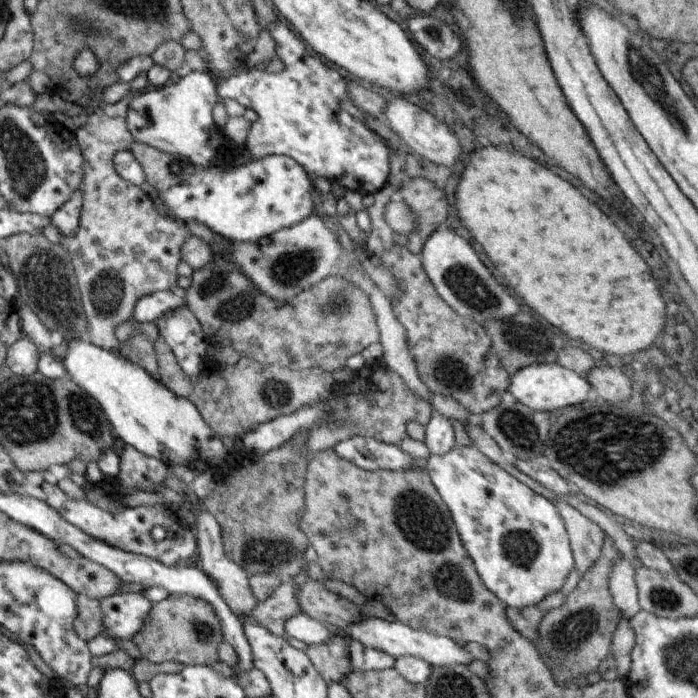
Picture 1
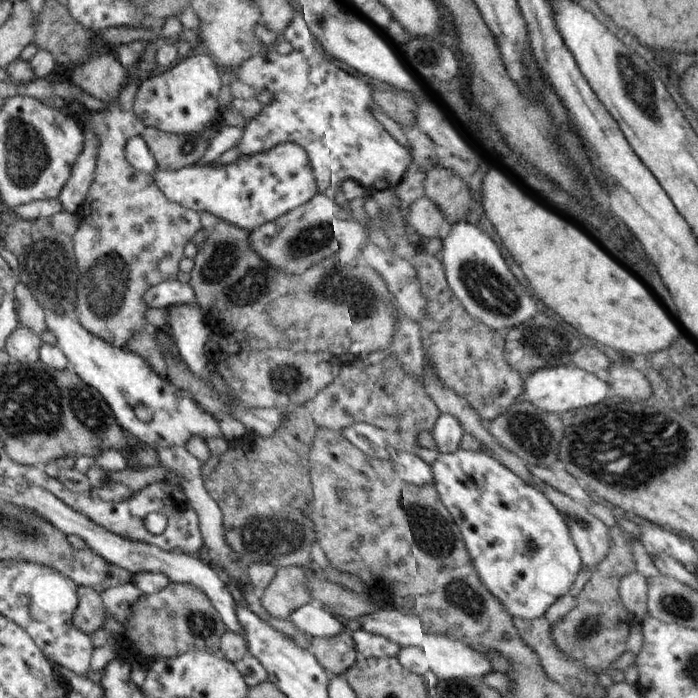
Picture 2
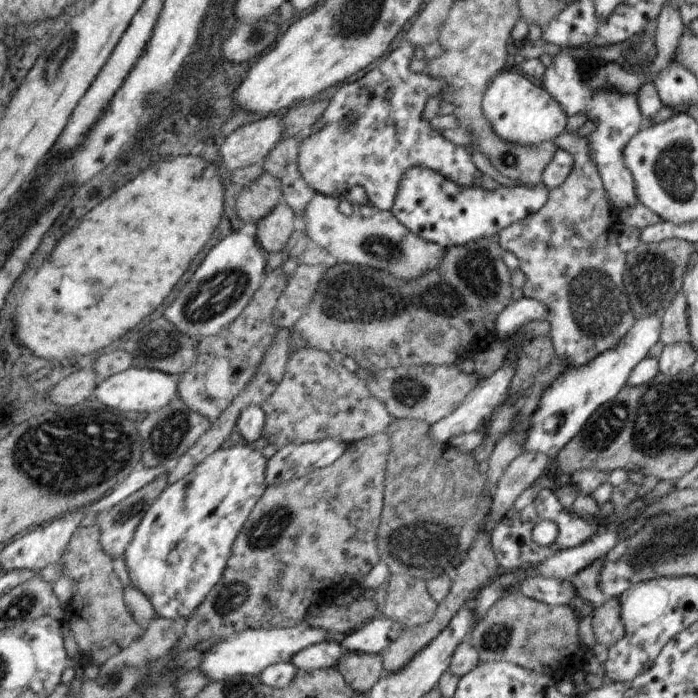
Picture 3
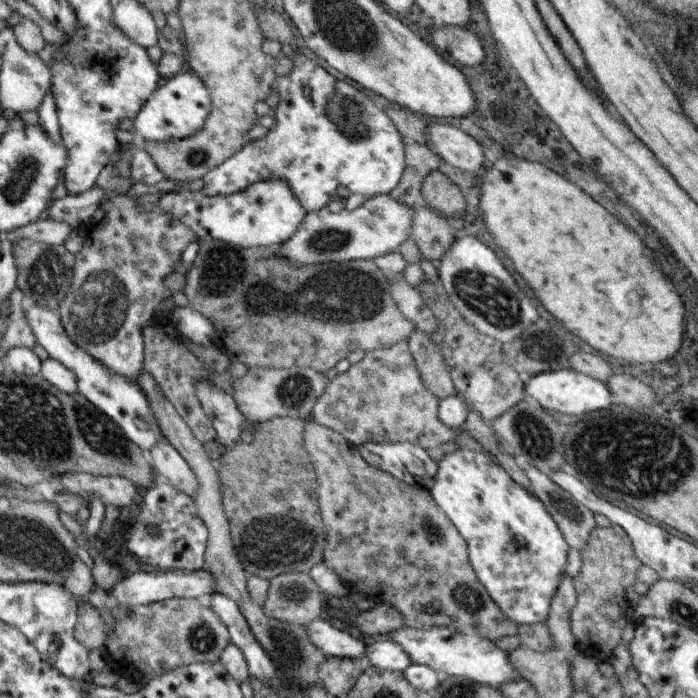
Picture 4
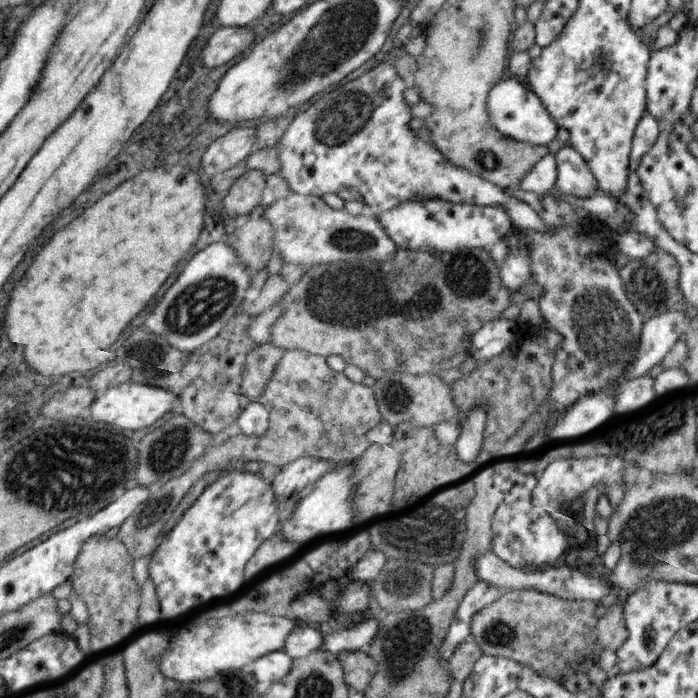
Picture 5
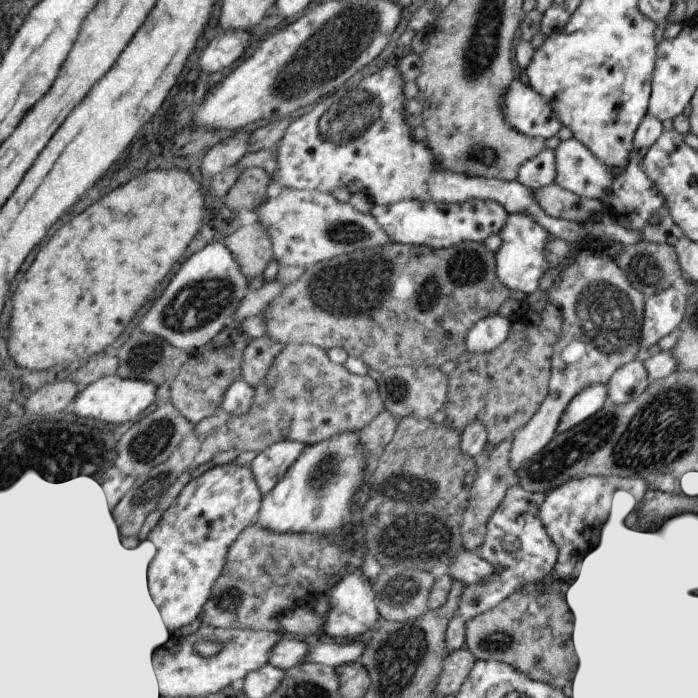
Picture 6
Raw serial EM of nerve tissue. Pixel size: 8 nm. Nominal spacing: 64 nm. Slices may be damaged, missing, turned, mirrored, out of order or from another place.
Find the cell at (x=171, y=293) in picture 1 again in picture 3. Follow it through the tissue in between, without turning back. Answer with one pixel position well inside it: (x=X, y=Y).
(x=524, y=309)

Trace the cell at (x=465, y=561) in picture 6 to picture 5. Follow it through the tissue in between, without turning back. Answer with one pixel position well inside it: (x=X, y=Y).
(x=569, y=582)

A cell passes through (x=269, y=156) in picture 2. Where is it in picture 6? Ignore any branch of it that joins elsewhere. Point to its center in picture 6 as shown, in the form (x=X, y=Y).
(x=443, y=225)

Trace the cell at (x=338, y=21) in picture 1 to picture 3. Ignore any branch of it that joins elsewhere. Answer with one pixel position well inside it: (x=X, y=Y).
(x=357, y=24)

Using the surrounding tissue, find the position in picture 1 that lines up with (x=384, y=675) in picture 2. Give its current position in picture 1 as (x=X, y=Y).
(x=383, y=686)

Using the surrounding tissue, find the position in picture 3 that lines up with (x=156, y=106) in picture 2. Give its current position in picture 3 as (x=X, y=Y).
(x=546, y=121)

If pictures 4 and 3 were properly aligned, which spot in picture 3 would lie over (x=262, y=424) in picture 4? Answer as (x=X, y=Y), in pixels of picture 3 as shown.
(x=435, y=424)

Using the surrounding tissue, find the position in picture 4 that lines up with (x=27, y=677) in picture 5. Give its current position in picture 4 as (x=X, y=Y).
(x=685, y=658)

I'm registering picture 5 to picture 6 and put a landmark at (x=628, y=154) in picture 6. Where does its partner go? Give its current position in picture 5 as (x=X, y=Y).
(x=625, y=162)

